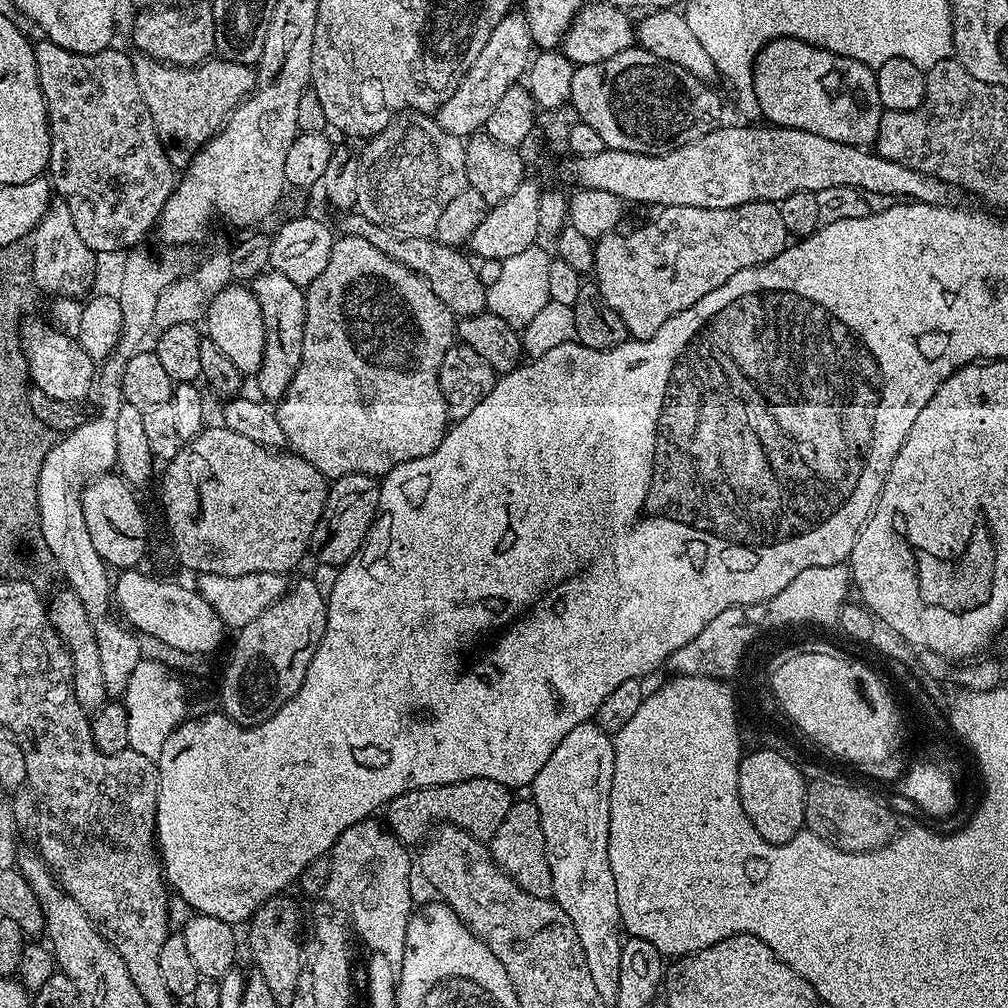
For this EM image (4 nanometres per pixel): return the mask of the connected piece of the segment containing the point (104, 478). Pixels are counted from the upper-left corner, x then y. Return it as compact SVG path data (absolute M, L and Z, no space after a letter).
M101 474L89 479L84 486L84 493L80 495L82 502L82 518L86 518L86 530L90 530L90 539L94 541L94 550L103 558L104 563L112 570L135 569L145 559L150 533L148 524L144 521L144 512L136 501L127 480L119 474Z

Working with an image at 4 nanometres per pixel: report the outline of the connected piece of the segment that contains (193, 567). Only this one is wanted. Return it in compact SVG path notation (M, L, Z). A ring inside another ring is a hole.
M223 426L205 427L203 432L196 435L191 442L181 447L180 453L173 460L167 461L164 472L164 512L168 515L168 528L172 531L171 543L174 545L176 559L181 565L188 567L195 574L222 574L223 576L241 576L242 574L254 574L255 572L283 572L291 573L291 568L308 552L308 544L313 543L318 529L326 516L328 508L329 477L323 476L317 468L310 466L310 462L292 458L292 461L284 468L289 453L284 450L273 450L258 446L250 438L242 438L242 434L234 434L234 430Z

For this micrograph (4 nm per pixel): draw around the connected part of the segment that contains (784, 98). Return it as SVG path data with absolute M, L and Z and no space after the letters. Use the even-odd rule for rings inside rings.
M782 36L779 40L765 44L764 49L756 56L756 62L752 65L752 85L758 98L760 116L768 119L765 121L769 125L806 130L810 134L830 138L830 142L857 146L875 145L876 135L880 129L882 107L876 85L876 73L869 65L807 44L805 40Z

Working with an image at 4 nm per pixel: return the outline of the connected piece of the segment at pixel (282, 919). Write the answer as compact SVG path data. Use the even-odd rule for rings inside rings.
M288 894L271 896L262 906L258 906L252 919L247 921L248 948L252 951L255 967L266 978L266 986L270 986L270 994L282 1006L287 1000L296 996L296 987L300 984L300 971L305 971L306 964L300 961L300 936L296 933L296 919L300 916L300 908L288 897Z

